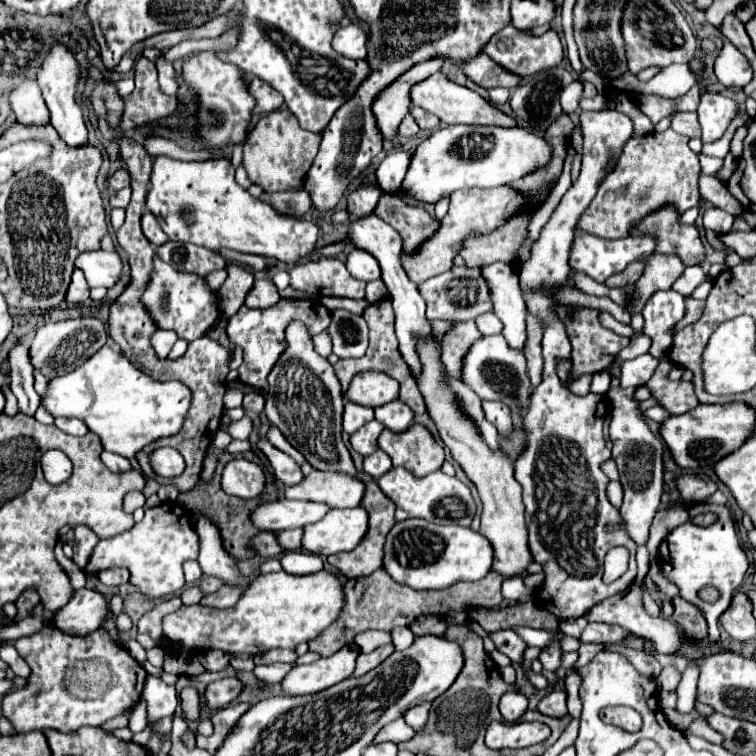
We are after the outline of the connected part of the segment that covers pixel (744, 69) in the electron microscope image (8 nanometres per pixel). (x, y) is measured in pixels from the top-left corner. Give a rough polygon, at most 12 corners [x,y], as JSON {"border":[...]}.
{"border":[[731,42],[715,60],[723,86],[745,86],[753,68]]}

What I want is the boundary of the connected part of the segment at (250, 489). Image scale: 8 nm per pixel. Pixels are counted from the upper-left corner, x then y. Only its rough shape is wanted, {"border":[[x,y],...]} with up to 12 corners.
{"border":[[231,460],[223,492],[241,500],[265,494],[265,474],[249,460]]}

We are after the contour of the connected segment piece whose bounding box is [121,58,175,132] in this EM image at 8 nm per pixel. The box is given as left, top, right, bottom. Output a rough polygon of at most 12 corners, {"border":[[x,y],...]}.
{"border":[[135,62],[121,130],[169,116],[175,96],[159,90],[155,64]]}

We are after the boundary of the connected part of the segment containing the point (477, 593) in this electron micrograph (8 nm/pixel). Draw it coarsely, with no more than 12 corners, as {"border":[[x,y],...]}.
{"border":[[383,568],[349,578],[341,618],[309,642],[331,656],[359,632],[503,604],[499,574],[413,590]]}

